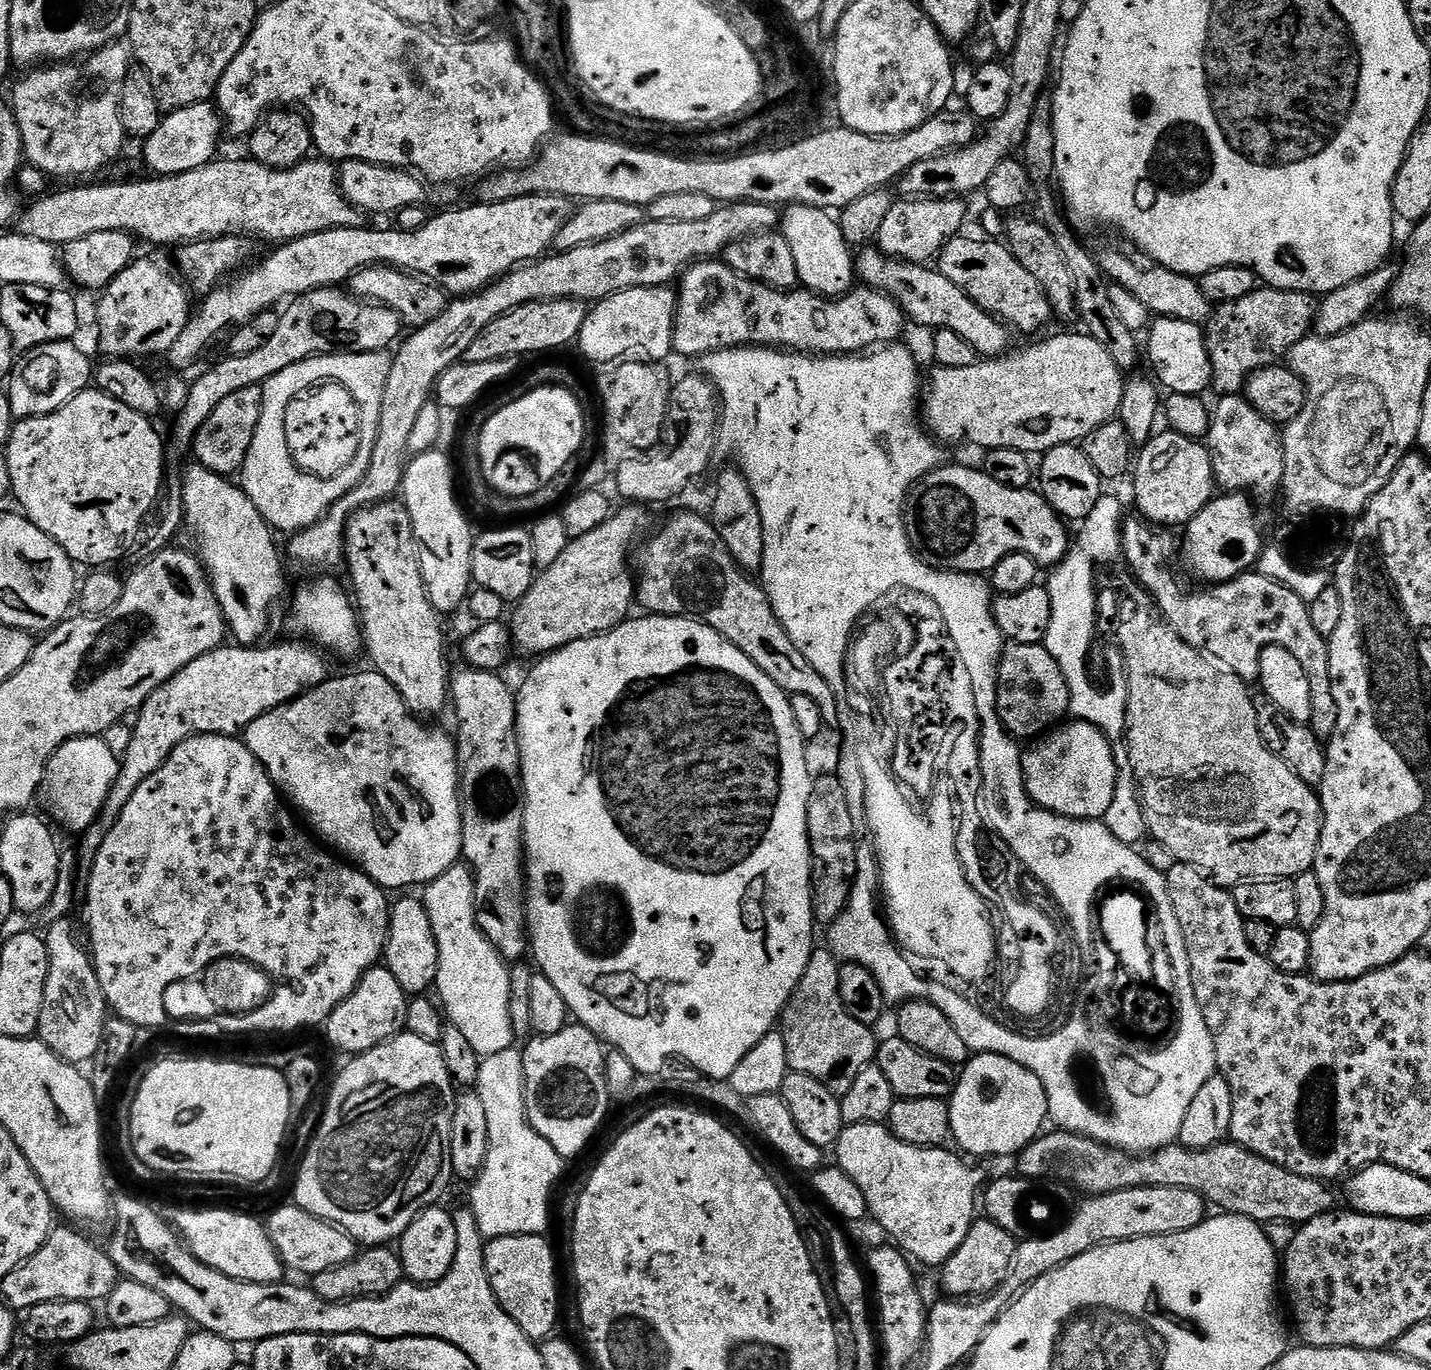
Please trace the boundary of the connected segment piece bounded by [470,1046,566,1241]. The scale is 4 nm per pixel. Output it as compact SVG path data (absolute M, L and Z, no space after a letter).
M513 1046L506 1050L499 1051L498 1054L490 1054L483 1057L480 1062L480 1069L478 1070L478 1078L474 1085L474 1090L482 1098L482 1103L486 1109L486 1123L490 1130L490 1144L488 1146L488 1153L484 1162L484 1169L481 1170L479 1176L471 1181L470 1188L472 1188L472 1201L470 1207L474 1218L478 1222L478 1230L483 1234L485 1241L500 1238L502 1236L509 1236L510 1234L534 1234L535 1236L545 1235L548 1228L548 1199L552 1196L552 1187L556 1184L556 1179L564 1172L564 1164L566 1164L565 1157L558 1154L558 1150L554 1150L554 1146L550 1146L550 1142L546 1142L546 1138L542 1138L542 1134L538 1134L538 1130L534 1130L534 1126L530 1126L528 1115L526 1114L526 1102L524 1101L524 1075L522 1074L522 1058L523 1051L519 1047Z

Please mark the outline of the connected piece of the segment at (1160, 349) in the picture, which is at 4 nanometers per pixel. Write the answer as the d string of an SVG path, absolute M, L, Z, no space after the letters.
M1161 316L1151 321L1146 332L1147 336L1146 360L1147 363L1148 360L1152 363L1153 374L1151 375L1158 381L1161 389L1168 388L1169 393L1177 392L1191 396L1198 396L1209 391L1212 372L1210 358L1207 354L1205 329L1201 325Z

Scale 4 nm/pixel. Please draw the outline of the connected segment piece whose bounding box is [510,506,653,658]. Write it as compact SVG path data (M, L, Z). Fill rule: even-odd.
M624 507L628 508L609 516L598 530L590 530L577 540L569 539L562 555L537 575L528 593L513 607L510 644L515 651L517 648L524 656L543 658L570 642L609 632L629 619L638 584L630 567L628 547L635 545L653 524L647 507Z

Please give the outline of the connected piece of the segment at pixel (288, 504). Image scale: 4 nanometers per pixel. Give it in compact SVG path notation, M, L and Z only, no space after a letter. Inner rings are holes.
M329 352L327 354L317 354L306 358L302 362L294 362L294 366L286 366L286 370L274 374L274 378L264 381L262 385L262 414L258 418L258 430L254 430L254 442L250 442L250 454L246 454L246 462L241 466L238 473L238 483L243 488L250 502L258 506L258 514L266 521L269 528L277 533L288 532L295 534L301 532L303 528L314 526L314 522L321 520L362 478L368 473L370 458L374 454L374 442L378 438L378 413L382 411L382 390L386 390L386 374L390 374L391 359L384 352ZM322 378L335 378L337 381L344 381L350 389L350 393L355 393L356 400L360 402L358 407L361 427L364 429L364 436L359 443L360 453L352 460L349 471L343 472L337 479L330 482L309 480L302 478L299 467L295 463L288 461L288 403L295 401L299 397L301 390L312 381L322 380Z

